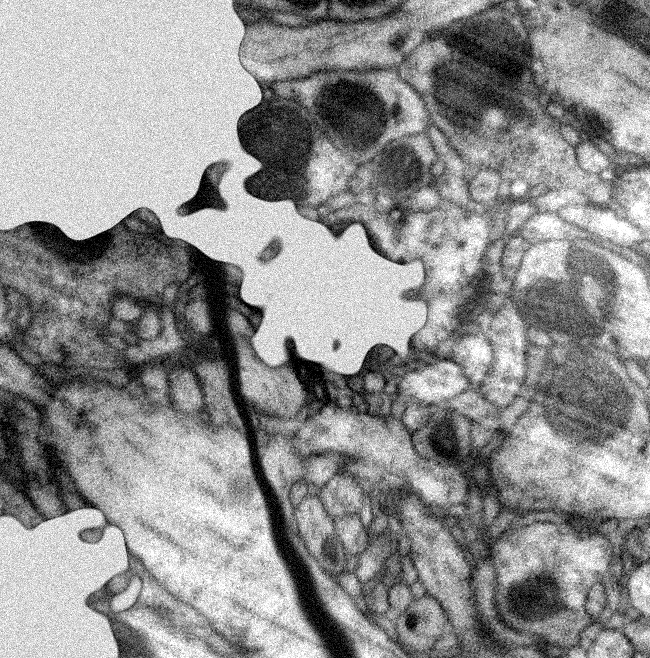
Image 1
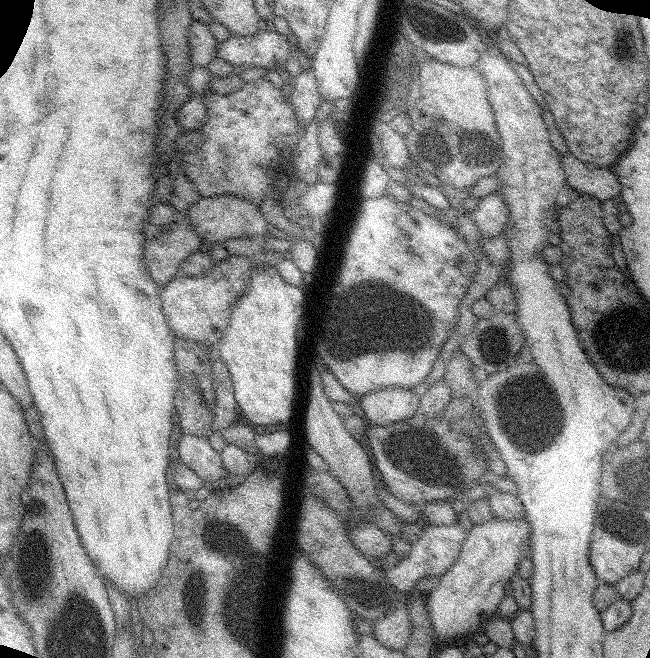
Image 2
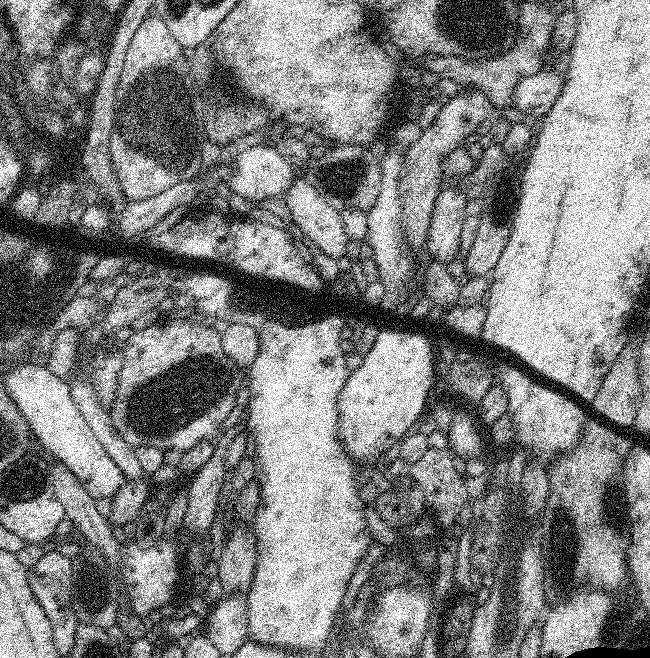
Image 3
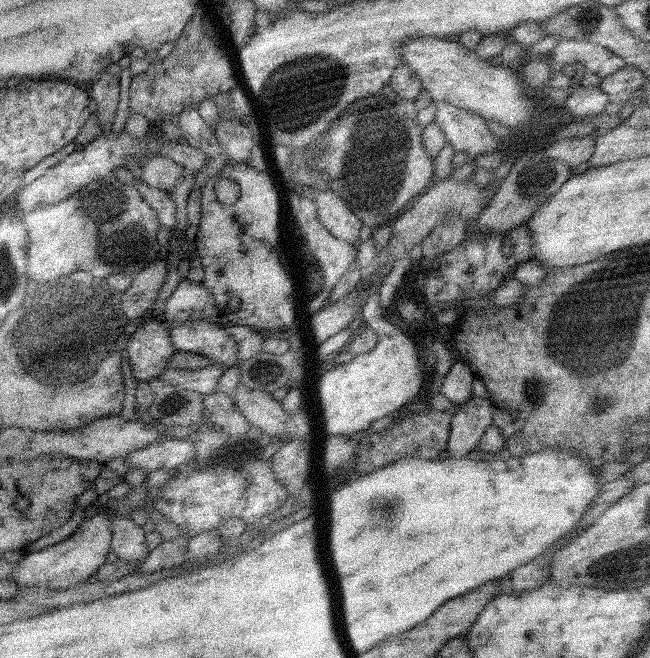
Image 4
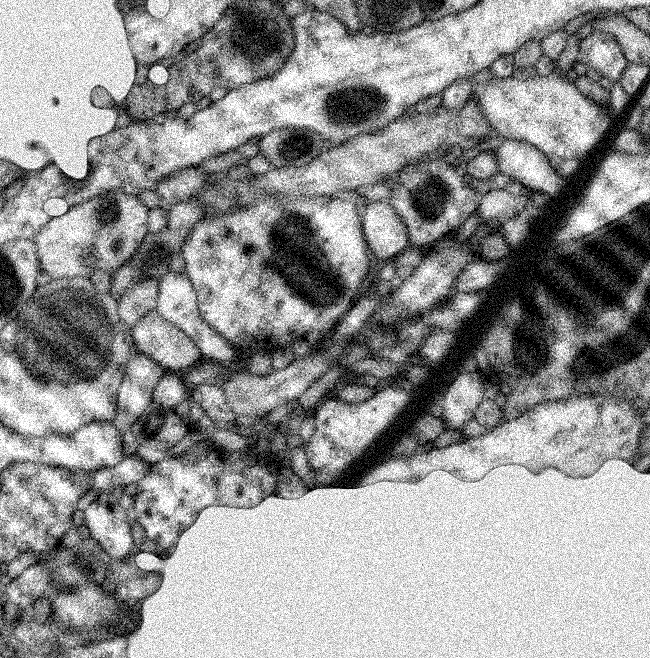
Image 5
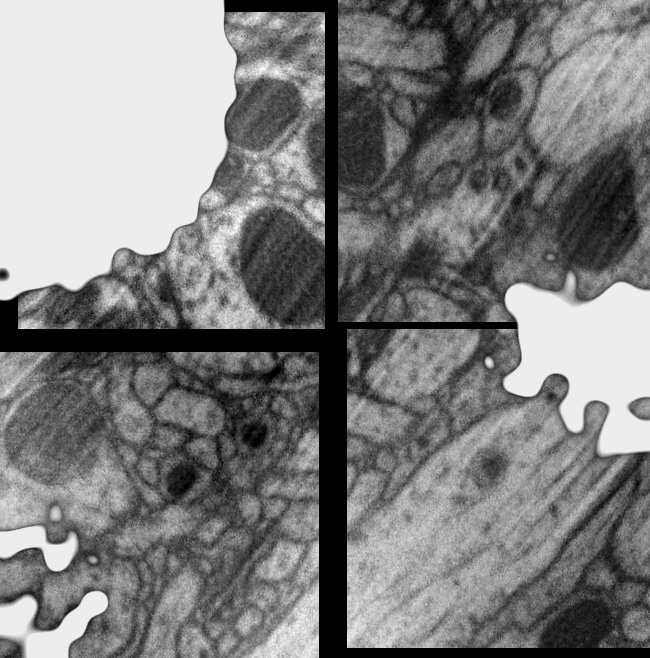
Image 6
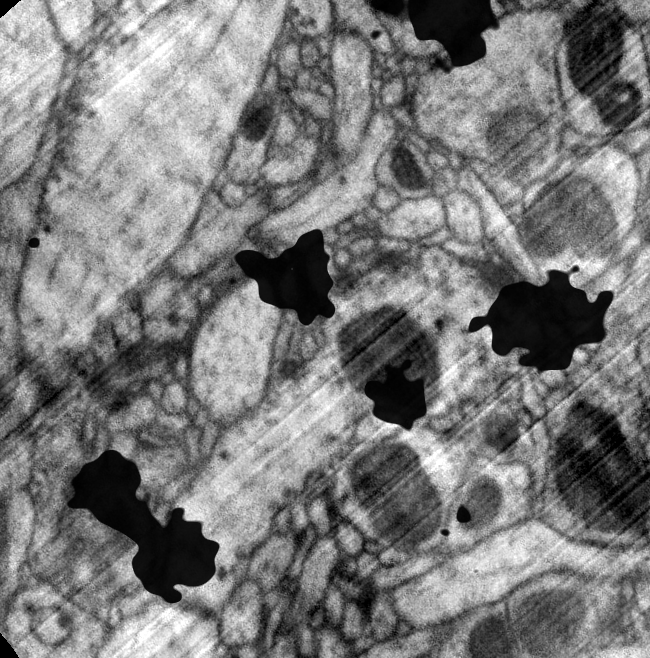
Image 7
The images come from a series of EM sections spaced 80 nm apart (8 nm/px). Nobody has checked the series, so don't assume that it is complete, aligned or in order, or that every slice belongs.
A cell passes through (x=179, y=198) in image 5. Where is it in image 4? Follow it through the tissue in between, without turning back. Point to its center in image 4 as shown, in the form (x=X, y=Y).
(x=160, y=173)

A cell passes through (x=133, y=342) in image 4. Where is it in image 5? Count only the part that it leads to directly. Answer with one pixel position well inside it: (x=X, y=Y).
(x=134, y=394)

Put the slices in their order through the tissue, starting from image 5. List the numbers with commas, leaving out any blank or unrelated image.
5, 2, 4, 6, 1, 7, 3

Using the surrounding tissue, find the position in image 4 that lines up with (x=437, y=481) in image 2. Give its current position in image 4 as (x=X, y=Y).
(x=401, y=149)

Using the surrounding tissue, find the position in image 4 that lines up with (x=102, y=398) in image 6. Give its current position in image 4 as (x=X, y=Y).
(x=128, y=313)

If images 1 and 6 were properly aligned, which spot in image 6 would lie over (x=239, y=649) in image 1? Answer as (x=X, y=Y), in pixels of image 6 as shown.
(x=482, y=626)

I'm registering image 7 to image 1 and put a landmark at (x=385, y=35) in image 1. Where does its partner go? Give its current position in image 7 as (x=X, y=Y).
(x=539, y=559)

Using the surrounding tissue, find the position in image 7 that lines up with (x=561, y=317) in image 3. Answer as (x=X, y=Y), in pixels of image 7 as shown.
(x=124, y=178)

